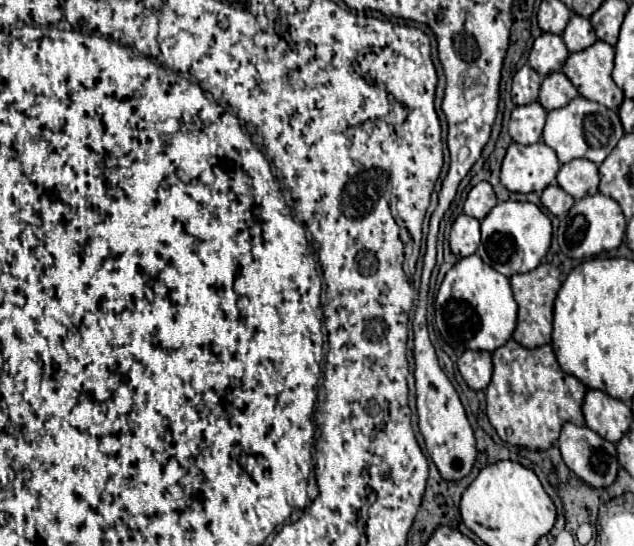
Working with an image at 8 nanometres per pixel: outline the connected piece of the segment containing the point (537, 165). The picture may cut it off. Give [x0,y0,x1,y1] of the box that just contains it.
[501,142,559,194]

